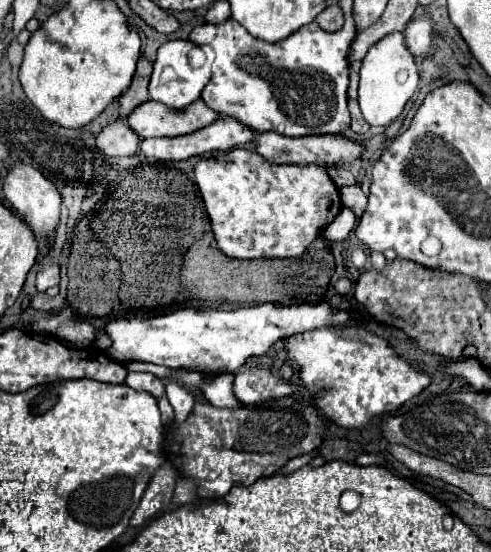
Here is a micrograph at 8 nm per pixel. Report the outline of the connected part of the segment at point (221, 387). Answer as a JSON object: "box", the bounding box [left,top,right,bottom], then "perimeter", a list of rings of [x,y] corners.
{"box":[201,374,243,408],"perimeter":[[[219,374],[219,376],[213,376],[209,382],[201,384],[201,394],[211,406],[241,408],[243,404],[233,396],[231,384],[233,384],[233,374]]]}

